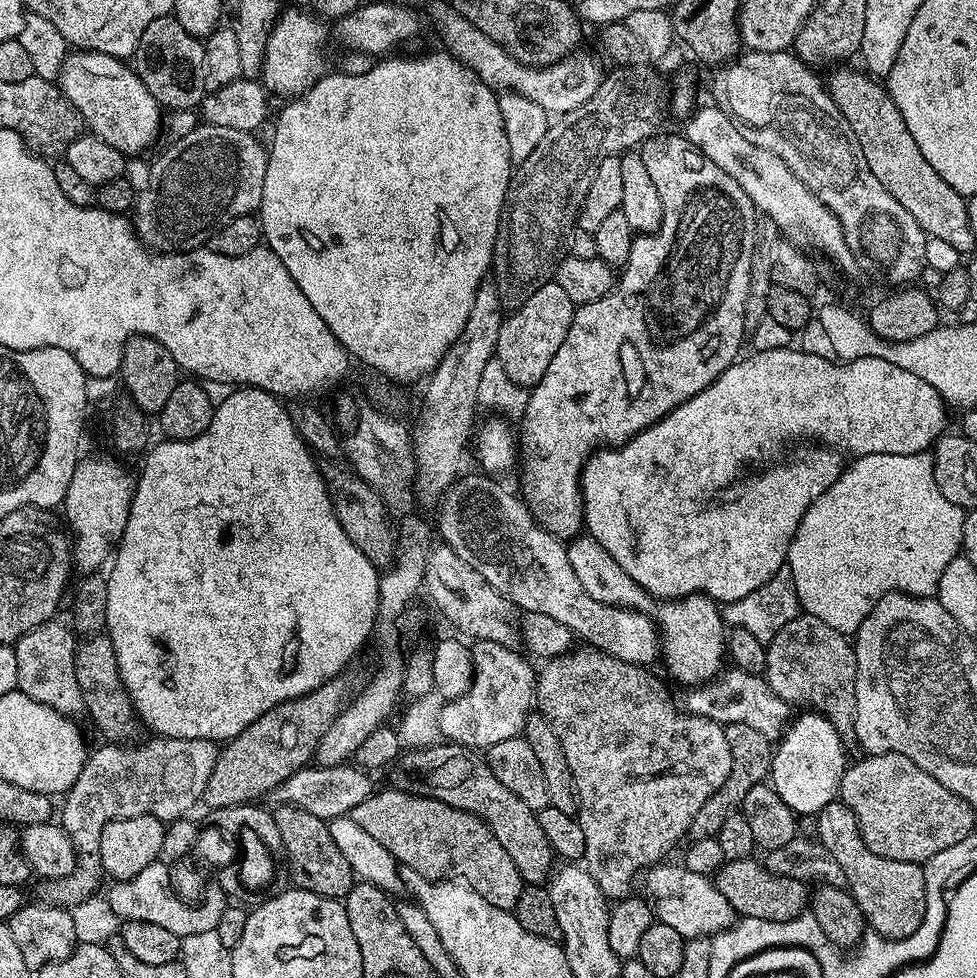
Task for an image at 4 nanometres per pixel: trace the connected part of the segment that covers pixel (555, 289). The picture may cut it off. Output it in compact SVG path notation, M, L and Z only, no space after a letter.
M549 282L534 290L526 302L511 309L501 319L494 359L502 362L502 370L506 370L510 382L518 382L518 386L529 390L542 382L542 374L546 374L554 354L558 354L558 346L566 342L566 330L570 330L576 309L577 305L570 302L562 286Z

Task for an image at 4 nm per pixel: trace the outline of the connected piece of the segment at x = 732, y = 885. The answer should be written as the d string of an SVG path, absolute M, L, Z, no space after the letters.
M756 858L729 860L721 864L714 874L714 883L737 914L762 918L766 922L786 922L790 918L798 918L810 904L810 892L805 881L773 876L772 871Z

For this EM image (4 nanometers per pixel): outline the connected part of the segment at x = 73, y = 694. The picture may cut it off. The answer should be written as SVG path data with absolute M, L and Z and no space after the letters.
M53 618L16 641L14 645L18 662L16 688L22 694L34 698L34 702L42 702L42 706L50 706L55 712L76 718L84 712L82 690L78 690L78 677L74 674L78 636L67 623L59 624L58 621L59 619Z

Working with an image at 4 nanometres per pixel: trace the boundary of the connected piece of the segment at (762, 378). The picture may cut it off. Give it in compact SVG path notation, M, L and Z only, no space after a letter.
M796 346L753 351L751 355L737 359L713 384L706 386L706 390L682 402L682 406L666 414L666 418L654 426L642 430L622 445L605 446L593 452L584 464L584 472L580 476L580 496L584 500L584 528L587 535L593 536L604 547L606 554L610 554L610 558L614 558L614 562L618 562L618 566L622 566L622 570L626 570L626 574L630 574L630 578L634 578L634 582L657 601L678 600L682 596L699 594L709 596L717 605L723 606L746 598L746 594L754 594L758 586L770 582L770 578L774 578L774 574L785 567L790 542L806 510L810 510L813 502L857 456L928 452L945 435L949 409L938 390L934 390L928 382L922 382L918 374L910 374L910 370L894 366L894 362L886 362L886 358L871 356L837 362L835 359L827 360L816 354L802 352Z

